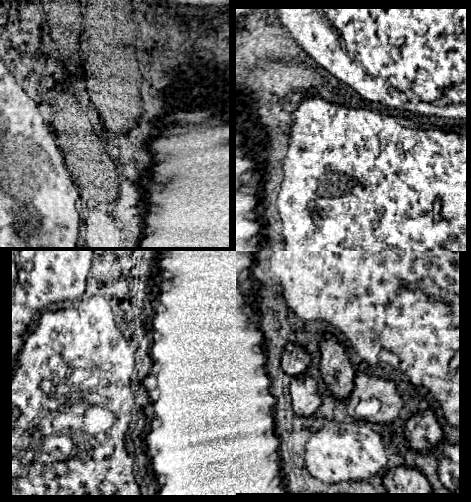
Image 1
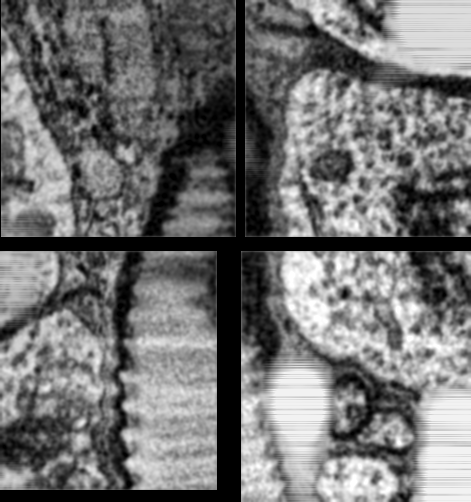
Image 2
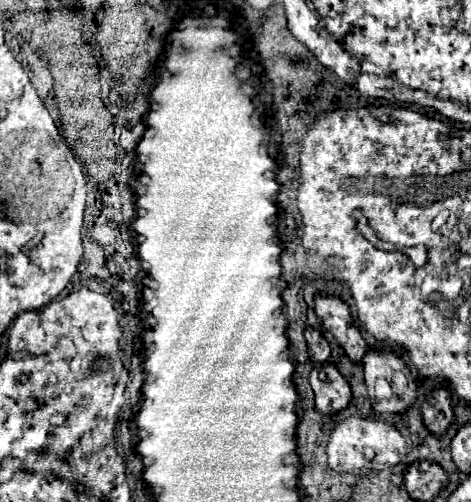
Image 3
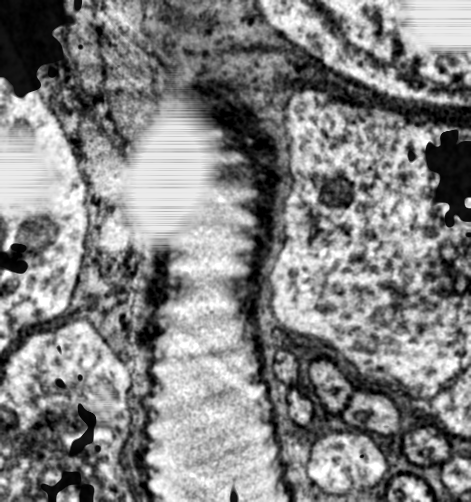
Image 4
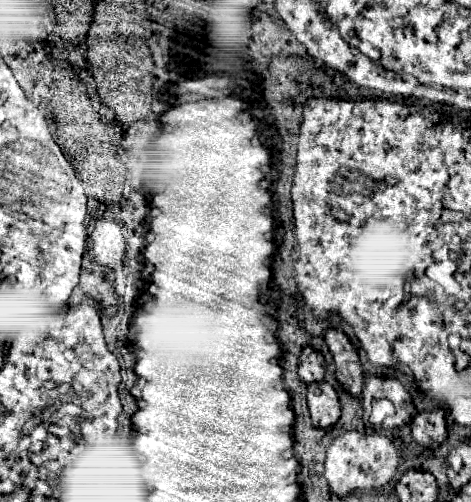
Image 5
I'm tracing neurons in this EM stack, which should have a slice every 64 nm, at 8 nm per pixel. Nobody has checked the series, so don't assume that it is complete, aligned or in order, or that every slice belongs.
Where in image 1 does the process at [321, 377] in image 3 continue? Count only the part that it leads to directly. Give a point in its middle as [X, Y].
[304, 391]

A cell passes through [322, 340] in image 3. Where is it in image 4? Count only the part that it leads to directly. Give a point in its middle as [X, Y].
[286, 366]

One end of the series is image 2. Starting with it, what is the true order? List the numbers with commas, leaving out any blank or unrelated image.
2, 4, 1, 5, 3

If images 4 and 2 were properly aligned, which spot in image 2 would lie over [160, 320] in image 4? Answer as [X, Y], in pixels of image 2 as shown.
[124, 300]

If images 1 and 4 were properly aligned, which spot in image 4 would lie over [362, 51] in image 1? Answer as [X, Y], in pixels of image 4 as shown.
[359, 39]

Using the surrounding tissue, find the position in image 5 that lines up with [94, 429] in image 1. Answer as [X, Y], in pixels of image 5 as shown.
[83, 431]

